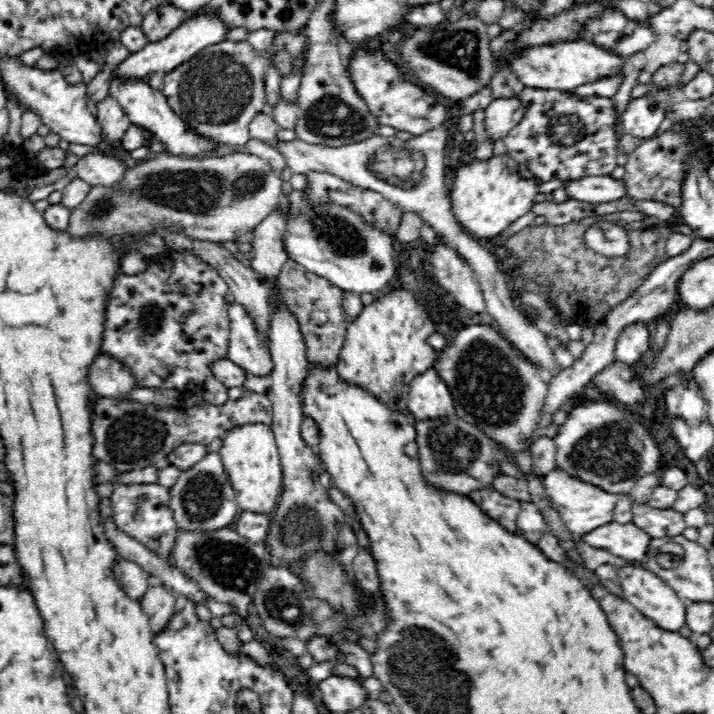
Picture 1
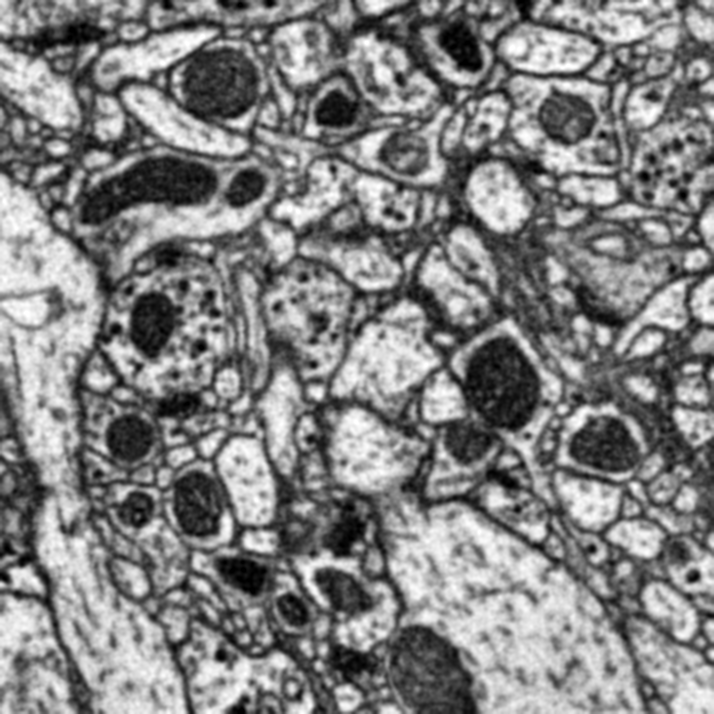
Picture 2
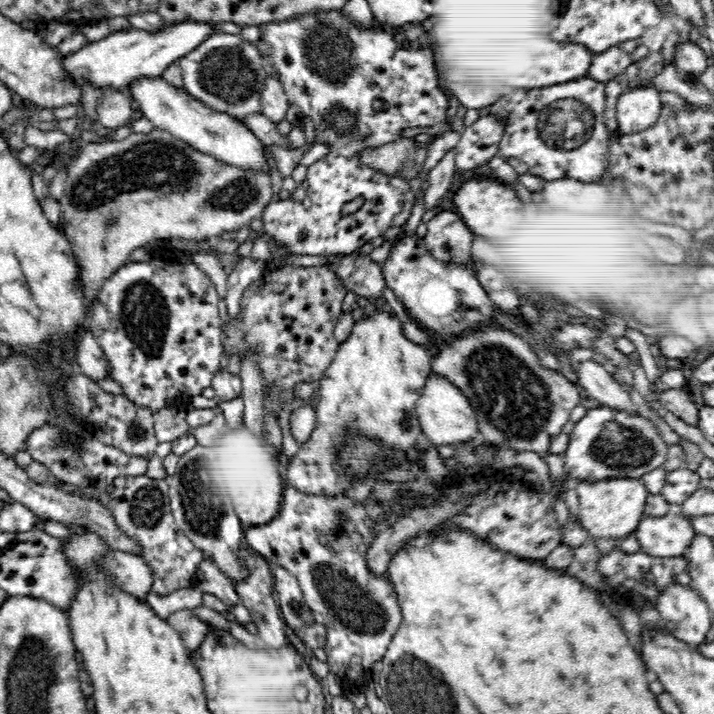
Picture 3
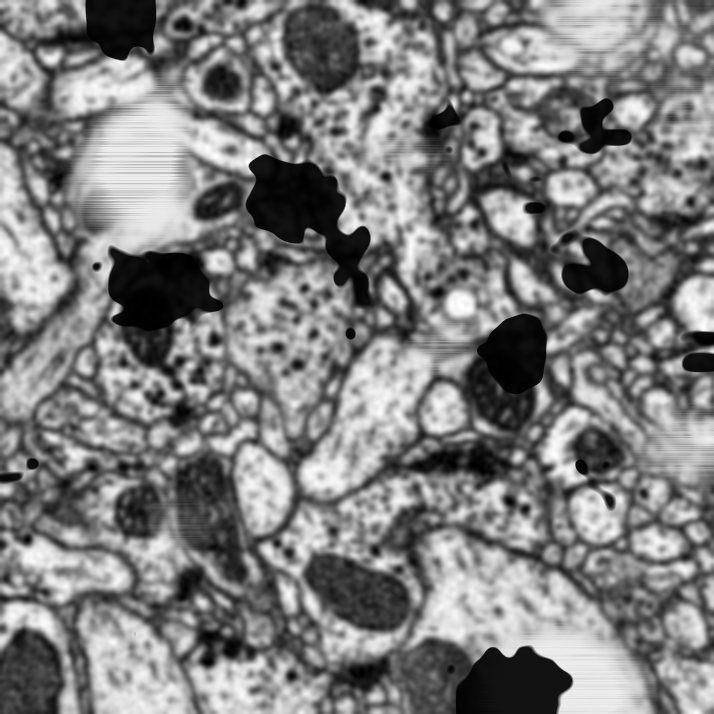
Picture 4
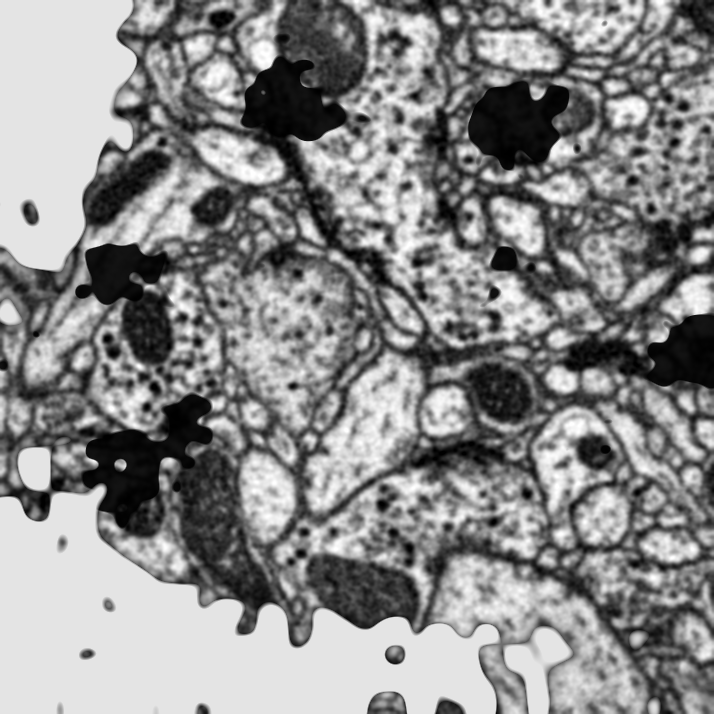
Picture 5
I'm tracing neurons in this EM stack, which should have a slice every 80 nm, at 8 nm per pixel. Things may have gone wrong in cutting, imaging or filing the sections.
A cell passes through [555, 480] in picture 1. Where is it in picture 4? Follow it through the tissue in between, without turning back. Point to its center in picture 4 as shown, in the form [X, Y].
[599, 511]

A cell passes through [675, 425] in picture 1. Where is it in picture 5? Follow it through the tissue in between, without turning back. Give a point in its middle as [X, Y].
[711, 434]

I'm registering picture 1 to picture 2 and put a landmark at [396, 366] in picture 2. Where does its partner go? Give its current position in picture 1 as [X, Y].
[388, 366]

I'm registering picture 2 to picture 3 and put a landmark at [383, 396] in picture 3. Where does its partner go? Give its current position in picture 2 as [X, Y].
[390, 393]

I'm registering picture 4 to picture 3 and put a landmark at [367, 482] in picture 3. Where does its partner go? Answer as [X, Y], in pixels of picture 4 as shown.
[371, 475]

